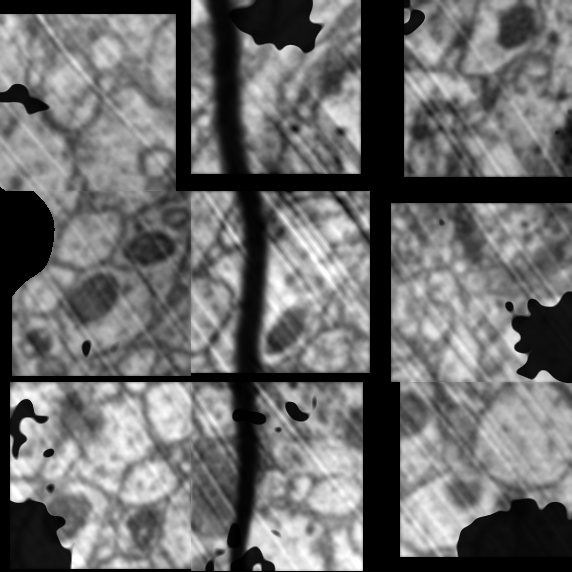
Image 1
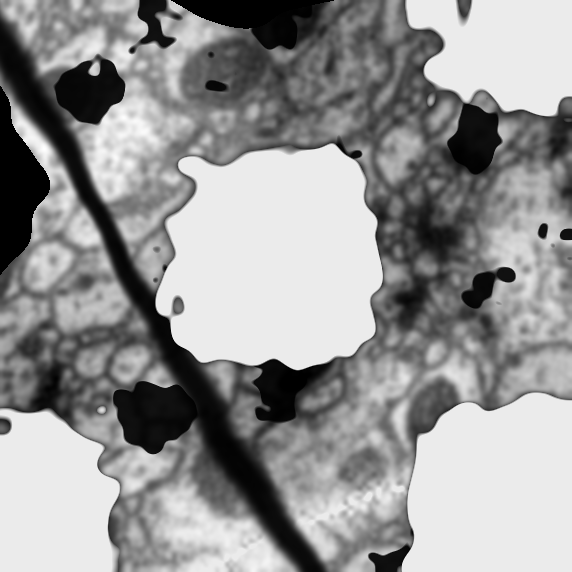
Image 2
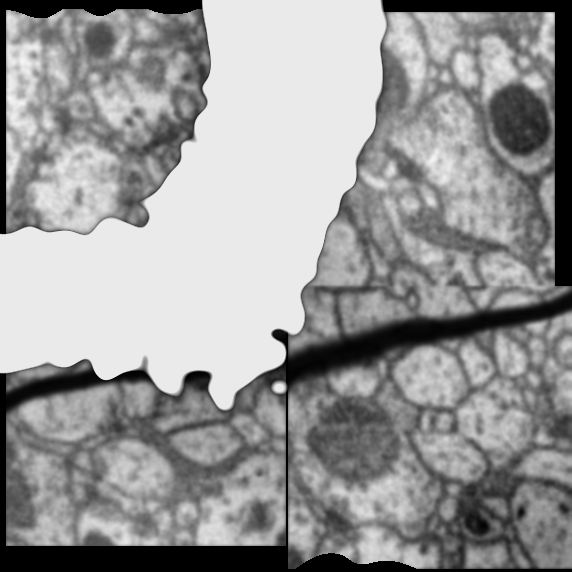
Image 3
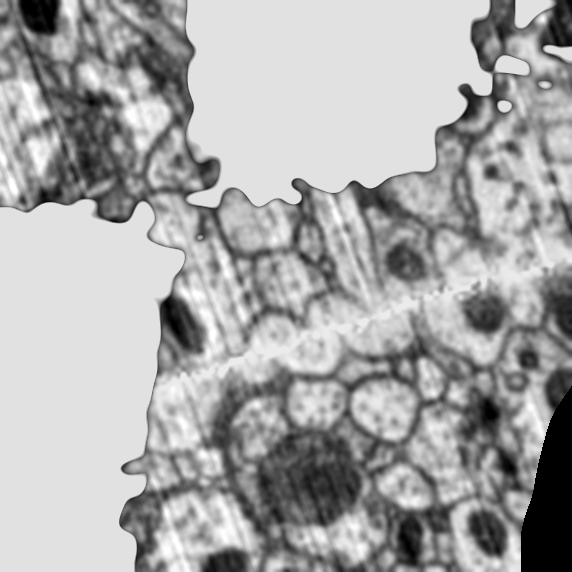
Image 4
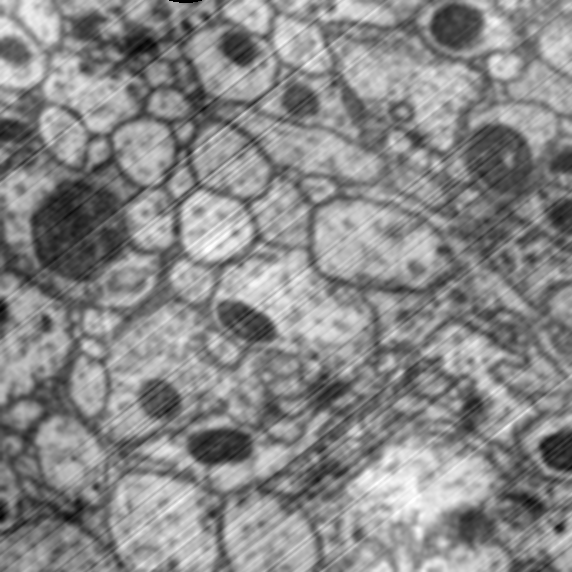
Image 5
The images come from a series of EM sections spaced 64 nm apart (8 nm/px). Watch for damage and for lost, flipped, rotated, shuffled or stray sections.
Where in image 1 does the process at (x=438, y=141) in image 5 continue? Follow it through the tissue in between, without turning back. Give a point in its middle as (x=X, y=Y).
(x=105, y=156)

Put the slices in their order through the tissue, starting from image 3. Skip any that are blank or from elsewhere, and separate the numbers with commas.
3, 2, 5, 4, 1

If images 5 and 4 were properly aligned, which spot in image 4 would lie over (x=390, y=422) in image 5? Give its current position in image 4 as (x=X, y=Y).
(x=77, y=183)

